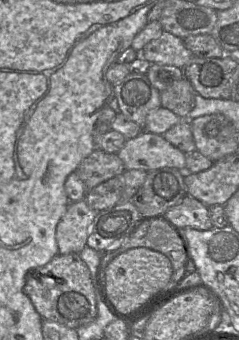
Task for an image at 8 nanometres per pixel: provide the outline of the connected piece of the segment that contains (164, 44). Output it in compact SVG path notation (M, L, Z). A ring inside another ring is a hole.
M163 30L158 38L146 44L140 56L151 63L170 64L183 69L194 54L185 46L182 38Z

